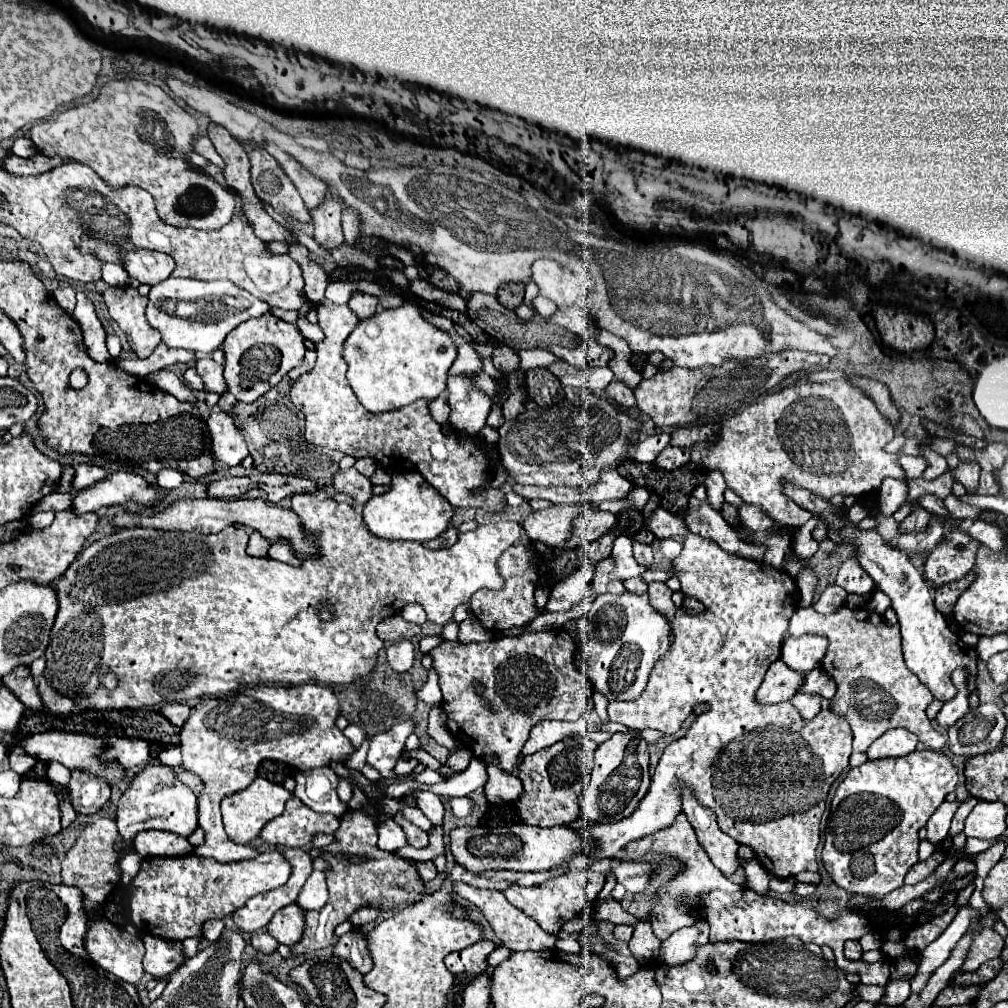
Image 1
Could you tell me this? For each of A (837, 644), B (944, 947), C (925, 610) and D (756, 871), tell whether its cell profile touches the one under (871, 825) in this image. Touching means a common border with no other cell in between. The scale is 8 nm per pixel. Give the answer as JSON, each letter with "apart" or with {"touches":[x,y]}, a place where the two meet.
{"A":{"touches":[936,749]},"B":"apart","C":"apart","D":"apart"}

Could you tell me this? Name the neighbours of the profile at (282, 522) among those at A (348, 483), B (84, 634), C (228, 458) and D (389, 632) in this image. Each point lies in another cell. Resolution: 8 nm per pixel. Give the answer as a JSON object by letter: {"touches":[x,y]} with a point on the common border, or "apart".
{"A":"apart","B":{"touches":[180,530]},"C":"apart","D":"apart"}

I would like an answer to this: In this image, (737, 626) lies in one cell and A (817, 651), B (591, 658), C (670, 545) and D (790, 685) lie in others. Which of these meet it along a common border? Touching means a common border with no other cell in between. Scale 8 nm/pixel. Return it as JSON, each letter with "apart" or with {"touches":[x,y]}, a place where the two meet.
{"A":{"touches":[780,649]},"B":{"touches":[650,673]},"C":{"touches":[677,556]},"D":{"touches":[761,684]}}

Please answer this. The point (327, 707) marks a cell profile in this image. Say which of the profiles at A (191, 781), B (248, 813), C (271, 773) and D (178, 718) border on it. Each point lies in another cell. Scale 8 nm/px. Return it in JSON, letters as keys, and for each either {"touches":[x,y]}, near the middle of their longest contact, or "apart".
{"A":{"touches":[197,777]},"B":{"touches":[222,819]},"C":{"touches":[275,761]},"D":{"touches":[188,715]}}

